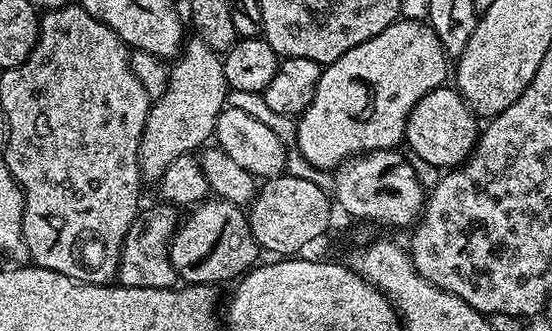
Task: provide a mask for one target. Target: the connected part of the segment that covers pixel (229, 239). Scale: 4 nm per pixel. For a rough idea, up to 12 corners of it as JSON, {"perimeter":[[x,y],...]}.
{"perimeter":[[224,198],[175,227],[184,283],[230,283],[260,261],[248,215]]}

